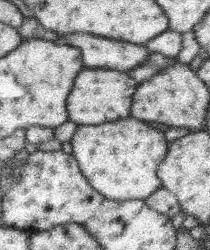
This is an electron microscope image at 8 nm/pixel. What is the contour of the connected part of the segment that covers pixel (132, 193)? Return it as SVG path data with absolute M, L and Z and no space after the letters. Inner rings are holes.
M128 116L98 125L81 125L74 131L71 144L82 175L104 197L143 200L161 187L156 170L158 162L166 157L169 144L164 132L147 122Z

